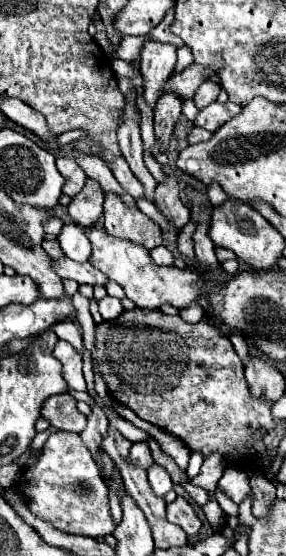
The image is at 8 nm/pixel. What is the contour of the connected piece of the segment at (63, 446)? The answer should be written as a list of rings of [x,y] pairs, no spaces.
[[[53,433],[43,445],[39,461],[21,473],[17,489],[25,495],[27,507],[35,517],[63,533],[99,539],[111,535],[117,527],[109,509],[109,489],[77,433]]]

